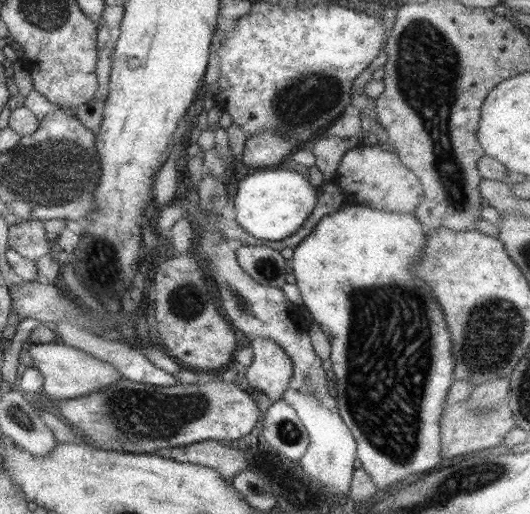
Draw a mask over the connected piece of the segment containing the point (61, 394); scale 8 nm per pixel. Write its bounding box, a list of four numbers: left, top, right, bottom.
[27,341,121,401]

